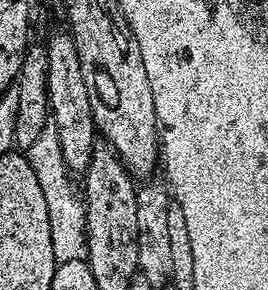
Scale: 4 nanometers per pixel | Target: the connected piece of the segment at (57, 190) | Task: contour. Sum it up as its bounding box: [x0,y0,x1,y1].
[27,125,90,263]

